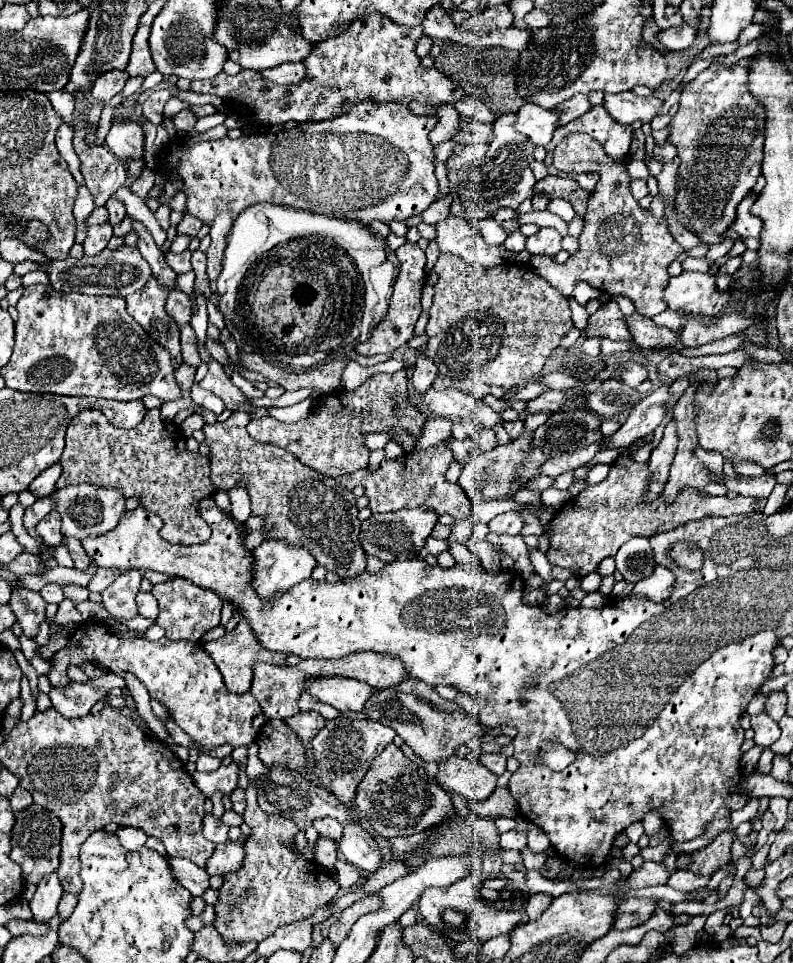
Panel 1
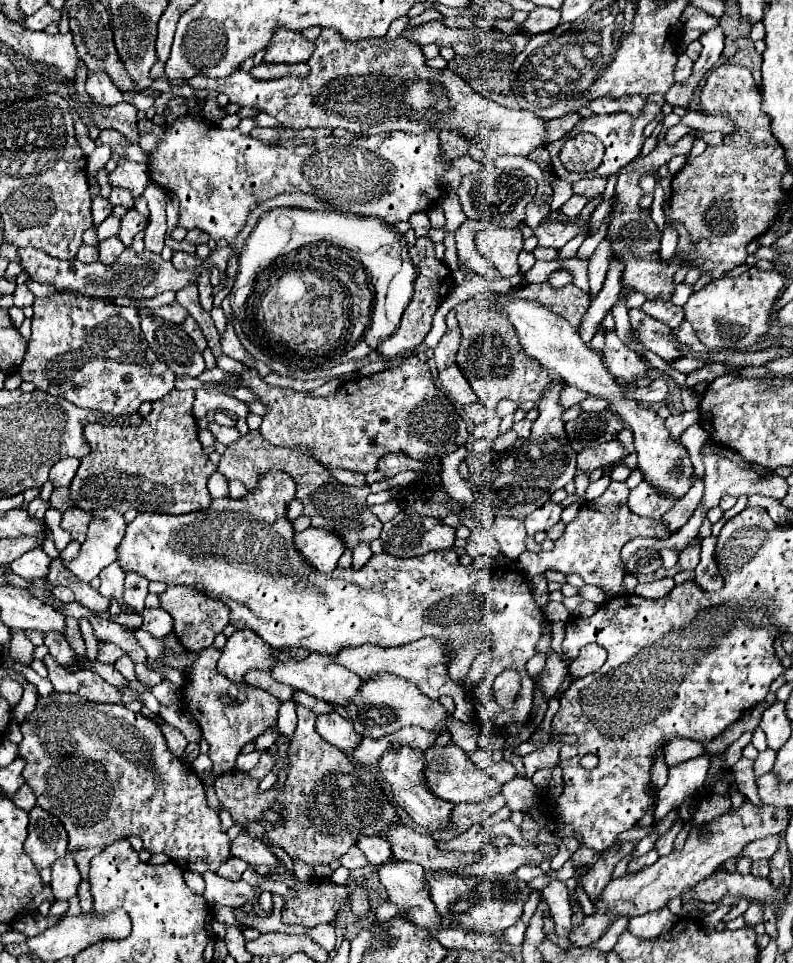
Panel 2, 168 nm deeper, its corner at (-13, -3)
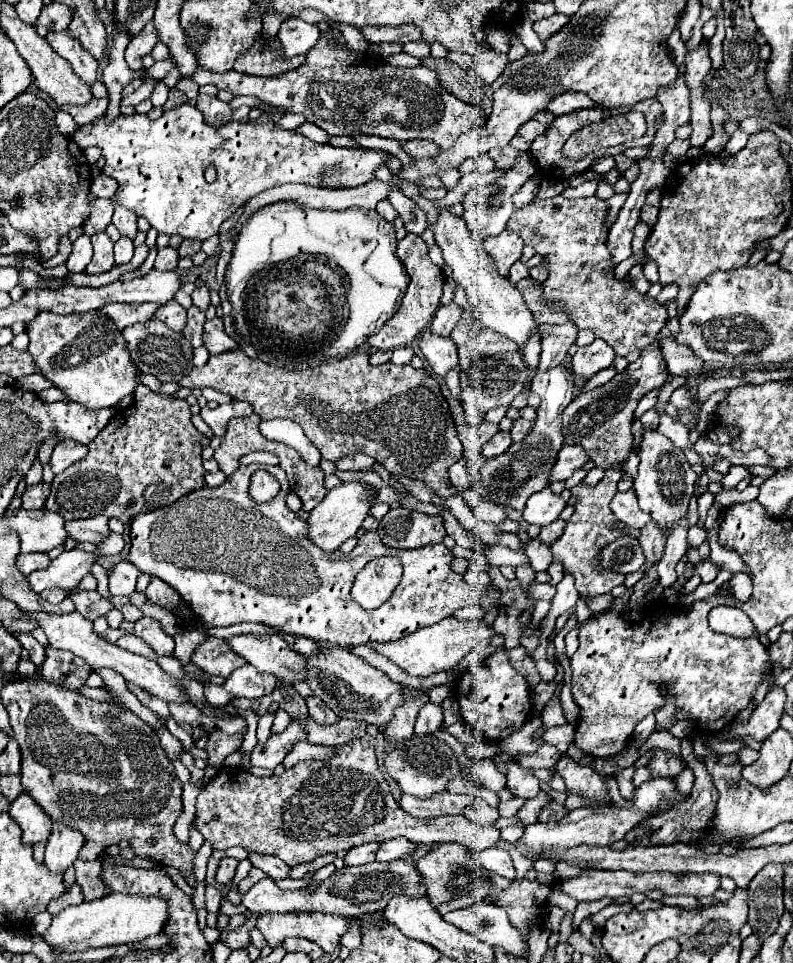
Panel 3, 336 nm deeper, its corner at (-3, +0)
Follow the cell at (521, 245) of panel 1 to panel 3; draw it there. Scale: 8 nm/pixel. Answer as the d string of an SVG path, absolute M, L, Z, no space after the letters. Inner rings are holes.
M517 261L517 263L511 267L509 281L515 285L517 281L521 281L521 279L525 279L525 277L529 277L529 269L527 269L527 265L525 265L525 263L521 263L521 261Z

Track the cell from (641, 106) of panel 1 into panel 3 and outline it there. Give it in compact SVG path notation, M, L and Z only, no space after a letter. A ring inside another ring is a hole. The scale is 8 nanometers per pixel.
M563 93L555 99L551 99L551 105L547 105L547 111L553 113L555 117L559 115L565 115L565 113L571 113L575 109L581 109L581 107L593 107L595 103L585 95L585 93Z

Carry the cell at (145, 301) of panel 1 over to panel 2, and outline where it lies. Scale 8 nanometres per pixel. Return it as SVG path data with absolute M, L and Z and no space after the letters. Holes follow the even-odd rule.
M141 316L141 330L149 346L177 376L199 376L205 362L189 334L179 324L157 320L157 316Z

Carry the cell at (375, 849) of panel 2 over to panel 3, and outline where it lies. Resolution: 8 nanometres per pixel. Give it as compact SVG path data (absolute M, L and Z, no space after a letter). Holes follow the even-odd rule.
M391 839L383 841L381 849L377 851L377 861L395 861L395 859L405 859L407 855L417 851L417 843L411 843L407 839Z

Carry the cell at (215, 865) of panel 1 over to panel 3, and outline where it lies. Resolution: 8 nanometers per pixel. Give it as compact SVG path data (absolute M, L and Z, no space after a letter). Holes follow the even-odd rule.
M223 857L221 863L219 863L219 869L217 869L217 875L215 875L217 883L229 885L229 883L233 881L233 875L235 875L237 865L239 865L237 859L233 859L233 857Z

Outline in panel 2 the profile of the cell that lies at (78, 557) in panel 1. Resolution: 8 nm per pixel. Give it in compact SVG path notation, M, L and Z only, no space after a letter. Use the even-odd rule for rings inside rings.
M117 562L105 566L105 568L101 570L101 574L99 574L99 578L101 578L99 592L101 592L103 596L107 596L107 598L117 598L117 602L119 602L121 606L125 606L125 602L123 602L123 598L121 598L124 590L125 577L126 572L121 570L121 566L119 566Z

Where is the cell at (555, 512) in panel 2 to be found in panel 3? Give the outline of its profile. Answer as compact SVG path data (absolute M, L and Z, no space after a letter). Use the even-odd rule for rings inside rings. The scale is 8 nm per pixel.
M547 487L539 493L533 493L533 497L527 501L527 505L523 509L523 519L527 523L545 527L559 517L559 513L565 509L565 505L567 503Z

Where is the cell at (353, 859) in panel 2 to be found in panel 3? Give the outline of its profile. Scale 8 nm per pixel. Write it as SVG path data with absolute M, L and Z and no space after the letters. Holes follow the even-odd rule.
M371 841L367 845L359 845L355 849L349 849L345 855L345 865L365 865L375 861L375 849L379 849L379 841Z

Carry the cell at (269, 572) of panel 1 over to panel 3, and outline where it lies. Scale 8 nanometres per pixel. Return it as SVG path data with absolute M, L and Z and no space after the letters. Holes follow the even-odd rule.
M349 481L327 493L321 505L311 511L309 517L309 539L327 551L337 551L349 537L357 533L363 519L369 515L369 509L375 505L377 493L369 493L369 483L365 481Z

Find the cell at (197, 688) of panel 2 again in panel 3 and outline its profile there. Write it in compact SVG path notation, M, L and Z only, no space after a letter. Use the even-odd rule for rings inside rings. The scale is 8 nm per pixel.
M219 729L211 731L209 733L209 743L207 743L207 753L209 753L209 765L211 767L219 767L223 765L223 759L237 751L241 747L241 741L243 741L243 735L227 735Z

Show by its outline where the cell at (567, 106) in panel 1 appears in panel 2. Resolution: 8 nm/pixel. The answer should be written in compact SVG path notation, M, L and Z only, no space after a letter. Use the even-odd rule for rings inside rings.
M569 112L569 114L565 114L565 116L561 116L561 118L553 118L553 120L549 120L547 122L547 142L555 142L555 140L559 140L561 136L565 136L579 120L581 120L583 116L579 114L579 112Z

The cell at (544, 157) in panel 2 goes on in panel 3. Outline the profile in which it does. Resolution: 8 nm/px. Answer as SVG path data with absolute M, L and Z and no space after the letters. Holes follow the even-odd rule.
M509 145L507 147L495 147L495 149L491 149L489 151L489 155L495 159L495 163L497 163L497 169L509 169L513 163L515 163L515 159L517 159L517 155L519 155L519 151L515 151L515 149L511 149Z

